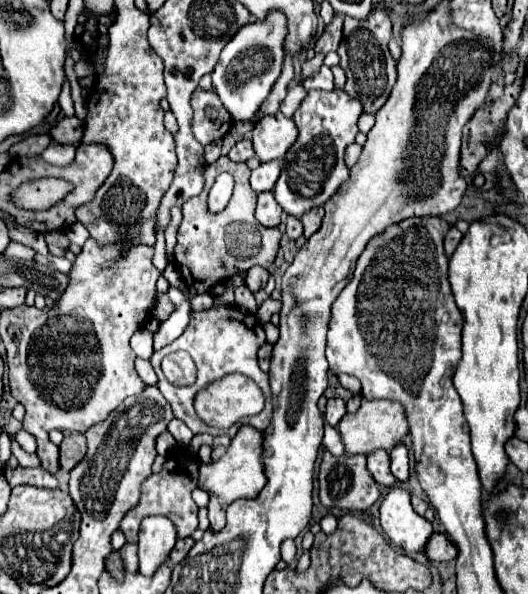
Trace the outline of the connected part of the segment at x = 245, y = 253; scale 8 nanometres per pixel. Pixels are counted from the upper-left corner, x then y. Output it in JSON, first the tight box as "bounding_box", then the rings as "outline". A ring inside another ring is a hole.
{"bounding_box":[173,156,281,292],"outline":[[[221,156],[215,164],[205,166],[203,192],[199,196],[189,198],[183,204],[183,222],[177,232],[177,244],[175,244],[173,256],[175,256],[177,264],[185,262],[193,280],[199,282],[205,292],[209,292],[209,288],[217,286],[219,282],[227,280],[229,276],[247,272],[251,266],[267,268],[269,264],[273,264],[275,254],[279,250],[281,232],[277,228],[265,228],[253,216],[257,194],[249,186],[249,174],[251,174],[251,170],[245,164],[237,164],[237,162],[231,162],[227,156]],[[221,172],[233,174],[235,190],[233,190],[233,196],[231,196],[231,202],[227,204],[227,208],[219,214],[211,214],[205,208],[205,196]]]}

